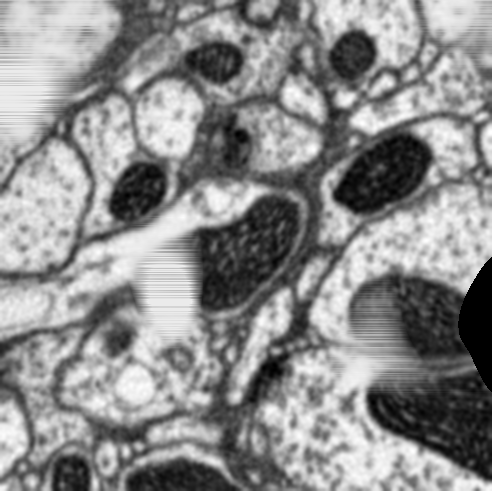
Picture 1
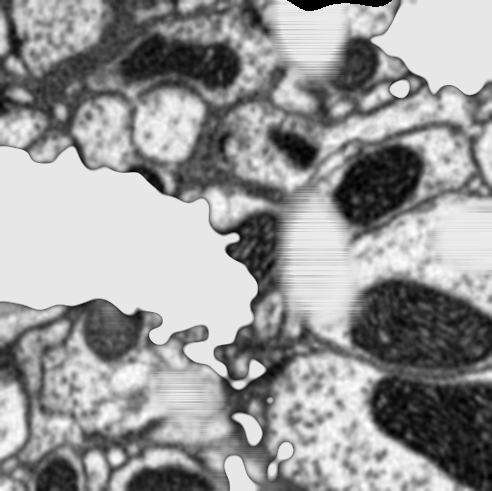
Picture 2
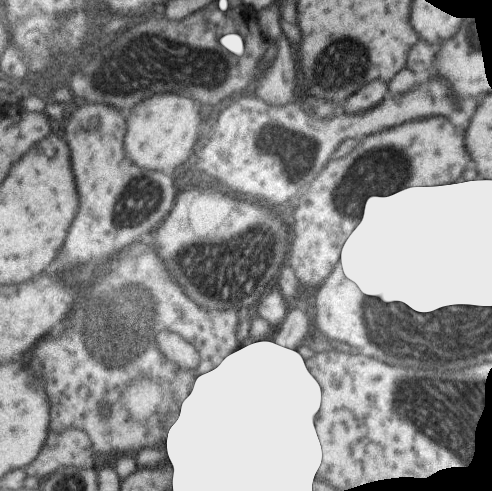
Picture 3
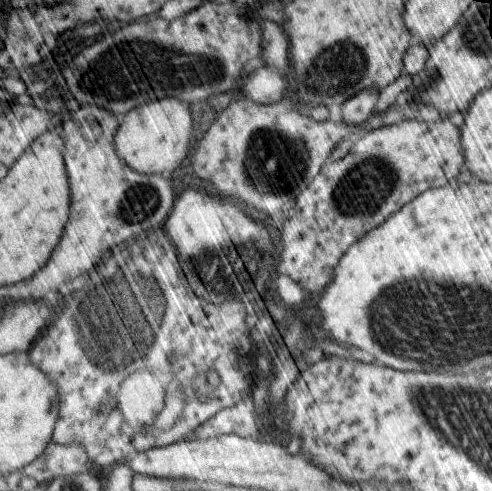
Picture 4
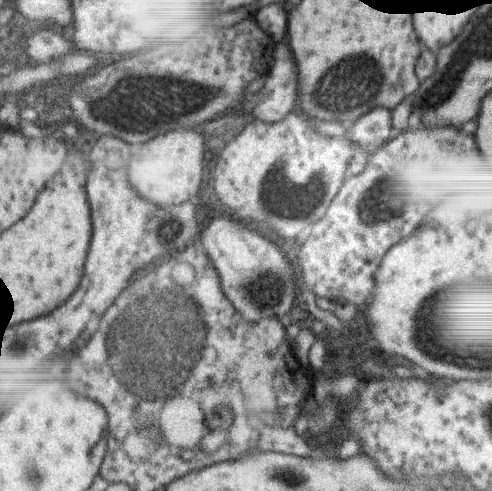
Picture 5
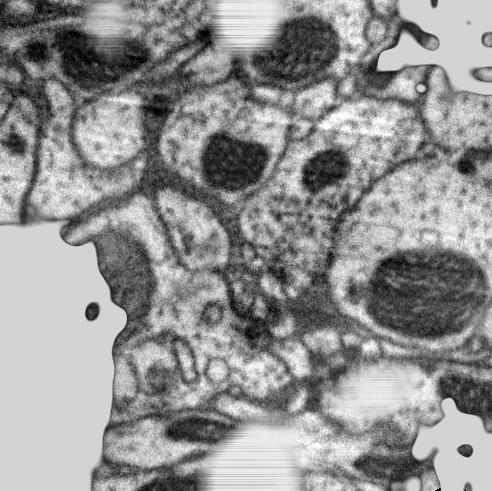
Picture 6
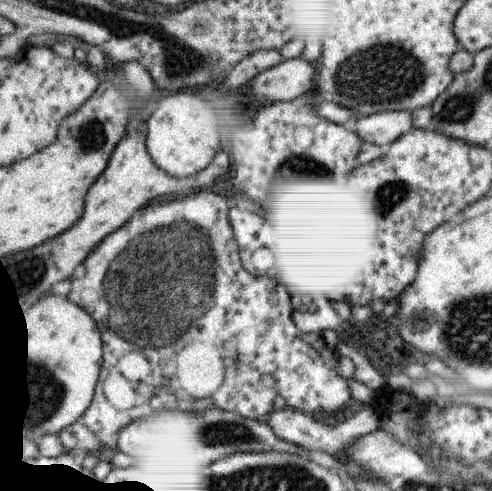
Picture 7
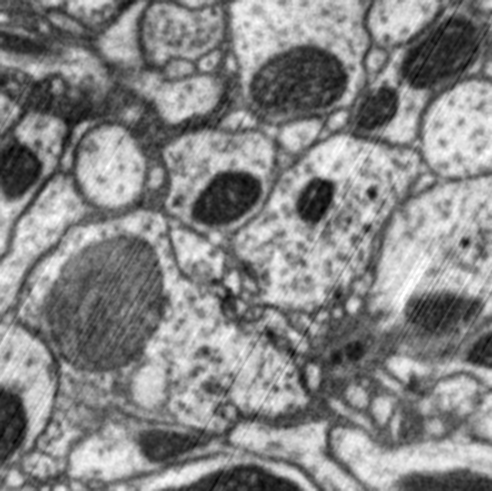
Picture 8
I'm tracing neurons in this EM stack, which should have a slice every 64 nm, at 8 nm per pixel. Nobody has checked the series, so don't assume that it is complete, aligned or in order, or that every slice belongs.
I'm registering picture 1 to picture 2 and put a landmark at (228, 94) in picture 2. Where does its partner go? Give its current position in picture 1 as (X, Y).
(225, 94)

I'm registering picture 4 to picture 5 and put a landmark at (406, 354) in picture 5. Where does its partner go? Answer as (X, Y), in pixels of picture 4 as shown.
(368, 346)

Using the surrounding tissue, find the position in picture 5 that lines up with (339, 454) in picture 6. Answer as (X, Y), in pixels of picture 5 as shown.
(404, 489)

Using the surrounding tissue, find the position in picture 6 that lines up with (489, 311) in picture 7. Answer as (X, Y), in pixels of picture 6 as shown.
(428, 275)

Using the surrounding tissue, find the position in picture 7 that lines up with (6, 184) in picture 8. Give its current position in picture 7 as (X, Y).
(74, 154)

